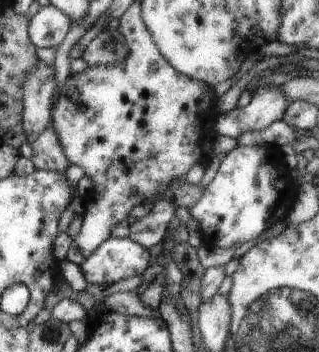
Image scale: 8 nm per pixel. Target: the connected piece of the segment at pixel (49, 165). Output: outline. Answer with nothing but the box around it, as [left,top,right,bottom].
[26,120,70,174]

